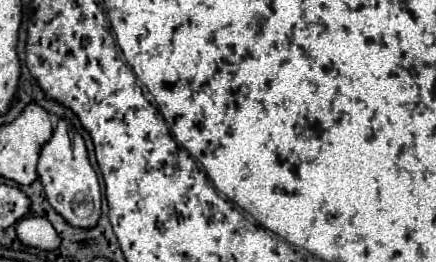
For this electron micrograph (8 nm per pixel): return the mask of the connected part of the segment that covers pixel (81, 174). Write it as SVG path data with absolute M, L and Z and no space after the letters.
M60 118L50 140L42 146L38 158L38 176L52 208L64 216L66 222L80 228L92 228L100 218L100 184L96 170L88 160L88 150L80 132L70 124L68 118Z

